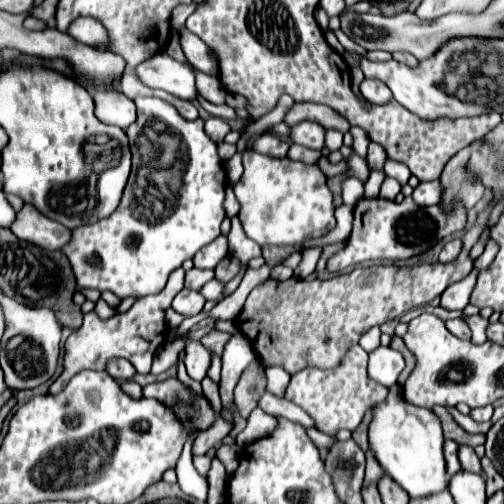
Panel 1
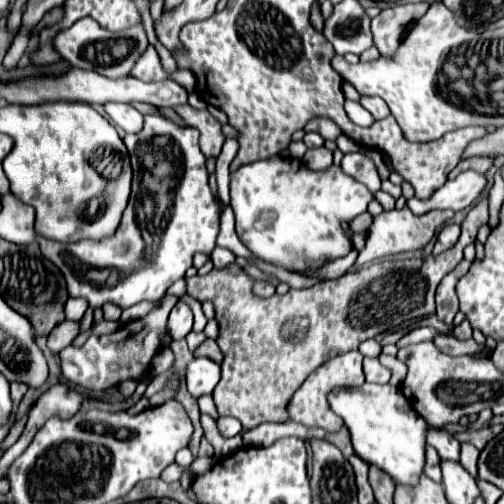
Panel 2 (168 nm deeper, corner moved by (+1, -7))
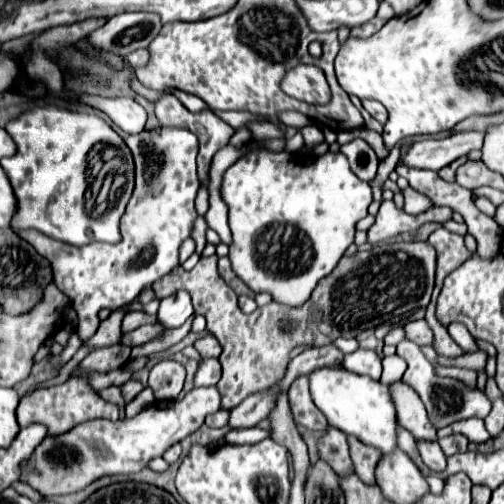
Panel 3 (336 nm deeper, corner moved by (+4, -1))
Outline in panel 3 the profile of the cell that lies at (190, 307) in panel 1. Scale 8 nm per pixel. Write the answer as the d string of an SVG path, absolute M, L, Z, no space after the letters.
M178 291L166 299L160 301L160 309L158 309L158 321L166 327L166 329L174 329L186 323L186 319L194 313L192 309L192 301L188 297L186 291Z

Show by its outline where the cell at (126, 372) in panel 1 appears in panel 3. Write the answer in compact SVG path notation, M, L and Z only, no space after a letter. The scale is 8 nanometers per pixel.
M128 381L128 383L124 383L122 385L122 397L124 397L124 401L130 403L142 389L144 389L144 385L140 381Z

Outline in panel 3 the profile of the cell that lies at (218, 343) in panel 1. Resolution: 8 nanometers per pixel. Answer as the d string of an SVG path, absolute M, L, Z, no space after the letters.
M212 335L198 339L198 341L194 343L194 347L196 347L196 351L198 351L198 353L200 353L204 359L218 357L218 355L220 355L220 351L222 351L220 343L218 343L218 341L216 341Z

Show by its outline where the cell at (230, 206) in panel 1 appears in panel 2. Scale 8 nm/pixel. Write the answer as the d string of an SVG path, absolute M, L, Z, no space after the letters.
M225 207L225 209L223 209L221 229L219 229L219 235L217 235L217 245L231 249L237 257L257 259L251 251L247 251L247 249L241 245L239 237L235 235L235 215L233 215L233 209L231 209L231 207Z

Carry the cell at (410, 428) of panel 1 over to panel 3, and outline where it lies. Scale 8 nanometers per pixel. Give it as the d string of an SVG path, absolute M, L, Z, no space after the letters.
M328 367L312 371L308 379L312 401L326 415L328 425L338 427L346 435L358 437L366 445L378 447L382 453L390 453L396 449L396 409L386 385L346 369Z

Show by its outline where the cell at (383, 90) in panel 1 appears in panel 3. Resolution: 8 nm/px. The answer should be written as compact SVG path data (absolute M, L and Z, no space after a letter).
M362 101L362 105L364 105L364 109L366 109L376 121L380 121L382 125L386 123L388 113L386 113L386 107L384 107L382 103L378 103L378 101Z

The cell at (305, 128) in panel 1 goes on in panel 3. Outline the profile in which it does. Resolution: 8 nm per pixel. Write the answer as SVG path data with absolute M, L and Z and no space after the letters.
M308 125L308 127L300 129L300 133L304 135L304 143L306 143L308 147L316 147L316 145L320 145L320 143L324 141L322 131L320 131L318 127L314 127L314 125Z

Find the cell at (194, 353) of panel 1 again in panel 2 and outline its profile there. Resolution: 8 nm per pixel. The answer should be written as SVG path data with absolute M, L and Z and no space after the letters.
M195 357L187 365L187 373L185 373L187 389L191 391L193 397L213 393L215 385L219 383L219 377L221 377L219 365L207 357Z

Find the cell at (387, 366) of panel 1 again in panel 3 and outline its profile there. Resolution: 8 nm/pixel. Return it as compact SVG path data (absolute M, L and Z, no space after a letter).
M356 349L344 357L344 367L358 375L368 375L372 379L380 379L382 373L382 357L370 349Z

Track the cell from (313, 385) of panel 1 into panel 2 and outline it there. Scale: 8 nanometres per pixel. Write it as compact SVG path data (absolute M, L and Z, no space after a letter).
M349 351L349 353L343 353L343 355L337 355L335 359L329 359L319 369L315 369L311 373L311 377L291 397L291 401L287 405L289 419L293 419L293 421L297 421L305 427L323 427L329 433L339 431L345 423L343 423L343 419L339 419L339 415L335 415L335 411L331 411L331 407L327 403L327 395L335 387L361 387L365 383L361 361L363 361L363 355L359 351Z

